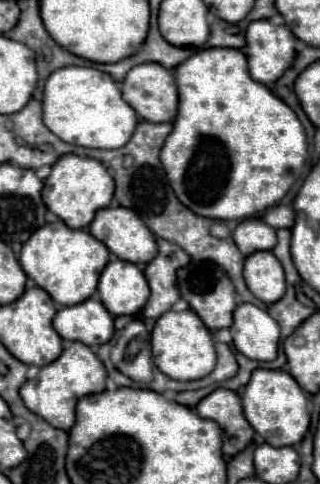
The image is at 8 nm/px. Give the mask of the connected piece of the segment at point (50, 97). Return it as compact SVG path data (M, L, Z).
M62 67L56 69L44 83L44 125L62 141L96 147L118 149L128 143L136 129L136 111L122 99L122 93L114 79L94 67Z

